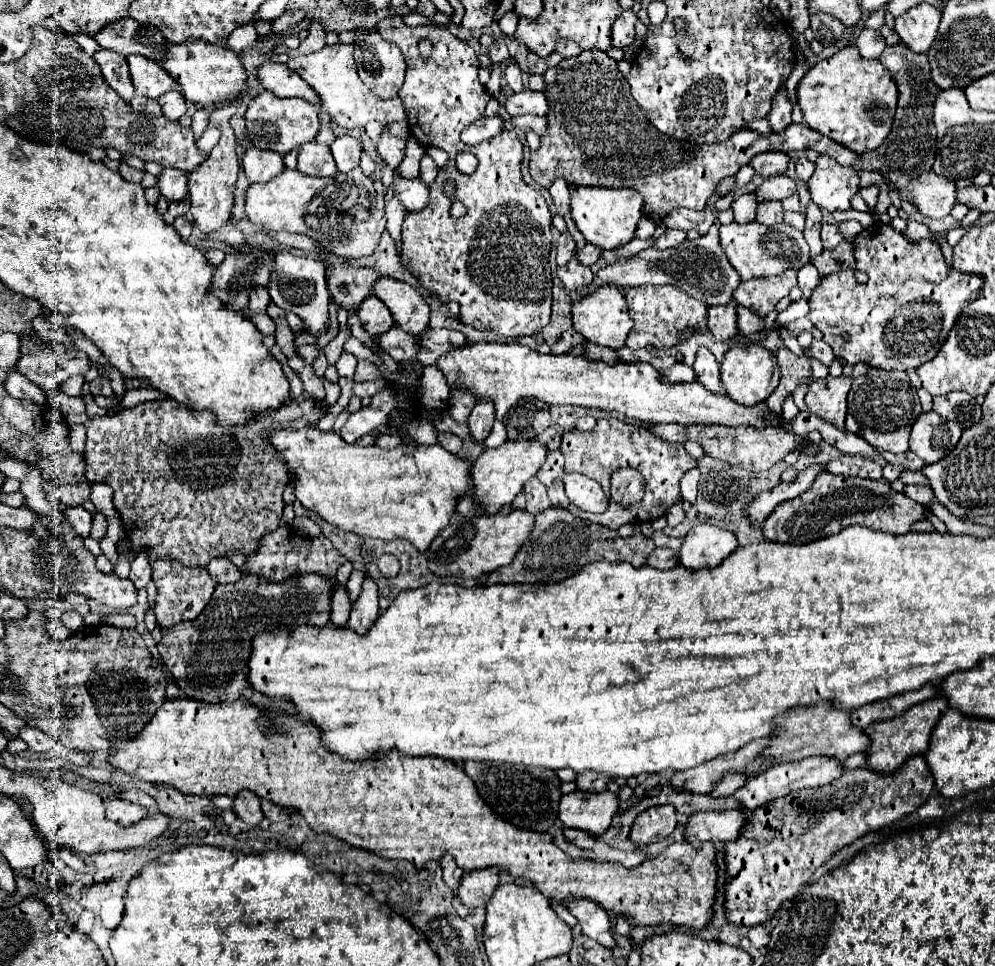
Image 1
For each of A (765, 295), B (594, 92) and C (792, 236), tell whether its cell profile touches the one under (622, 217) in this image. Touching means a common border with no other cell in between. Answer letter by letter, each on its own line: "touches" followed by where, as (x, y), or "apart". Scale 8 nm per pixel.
A: apart
B: touches (615, 187)
C: apart

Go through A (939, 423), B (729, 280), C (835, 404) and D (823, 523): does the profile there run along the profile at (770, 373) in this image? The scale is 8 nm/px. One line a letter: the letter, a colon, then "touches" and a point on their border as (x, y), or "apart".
A: apart
B: apart
C: apart
D: apart

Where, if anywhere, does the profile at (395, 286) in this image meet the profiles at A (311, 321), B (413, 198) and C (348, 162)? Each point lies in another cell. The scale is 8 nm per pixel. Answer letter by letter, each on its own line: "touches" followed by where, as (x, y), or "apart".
A: apart
B: apart
C: apart

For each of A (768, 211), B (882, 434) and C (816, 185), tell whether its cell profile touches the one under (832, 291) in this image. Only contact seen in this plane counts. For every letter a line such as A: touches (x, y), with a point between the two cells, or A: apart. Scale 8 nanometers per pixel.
A: apart
B: touches (888, 369)
C: apart

